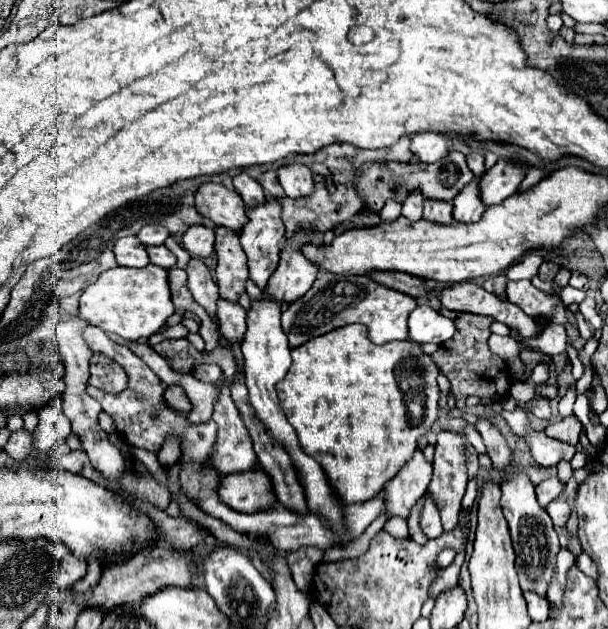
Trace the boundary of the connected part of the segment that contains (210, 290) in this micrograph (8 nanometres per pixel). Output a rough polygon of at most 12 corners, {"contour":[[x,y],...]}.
{"contour":[[199,258],[189,260],[187,288],[195,302],[217,312],[219,290]]}

